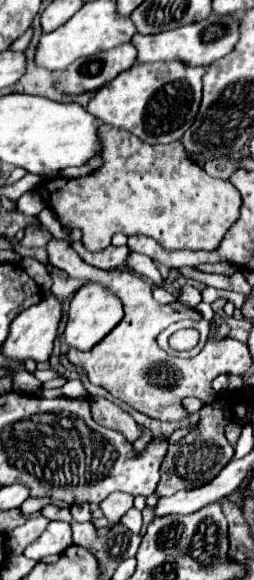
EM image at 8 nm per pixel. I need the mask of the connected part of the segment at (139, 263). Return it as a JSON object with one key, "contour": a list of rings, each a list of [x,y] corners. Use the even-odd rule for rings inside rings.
{"contour":[[[131,253],[129,255],[129,259],[127,259],[127,267],[131,269],[131,271],[135,271],[135,273],[139,273],[139,275],[145,275],[145,277],[149,277],[157,287],[163,287],[163,289],[167,289],[175,299],[179,299],[179,295],[181,295],[181,289],[175,289],[171,283],[165,283],[165,279],[161,277],[161,273],[159,273],[159,269],[155,267],[155,263],[149,259],[149,257],[145,257],[145,255],[137,255],[137,253]]]}

